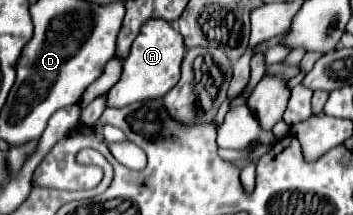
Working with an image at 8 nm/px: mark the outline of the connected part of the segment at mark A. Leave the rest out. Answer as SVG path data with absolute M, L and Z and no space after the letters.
M149 20L147 24L143 24L139 36L131 46L129 56L123 62L119 82L107 94L107 106L123 108L139 100L161 100L179 82L179 68L183 56L183 36L179 36L179 32L163 20Z

